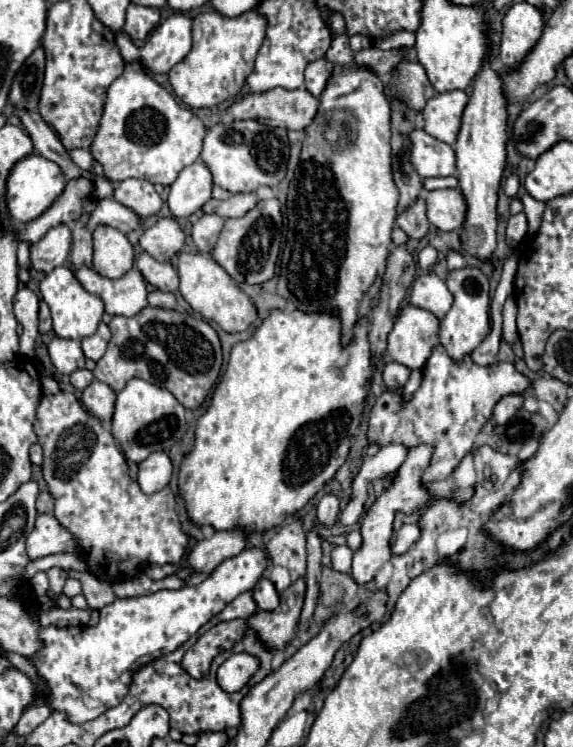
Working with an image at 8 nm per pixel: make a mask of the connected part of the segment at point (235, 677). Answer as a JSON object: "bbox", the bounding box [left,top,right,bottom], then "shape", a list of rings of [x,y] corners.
{"bbox":[217,654,259,690],"shape":[[[233,654],[217,672],[217,682],[223,690],[241,690],[259,668],[259,660],[251,654]]]}

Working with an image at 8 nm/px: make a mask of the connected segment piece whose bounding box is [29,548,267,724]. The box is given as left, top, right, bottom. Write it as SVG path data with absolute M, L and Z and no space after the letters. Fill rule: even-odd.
M245 548L241 554L219 564L199 586L159 590L149 596L117 598L113 604L101 608L97 626L41 630L39 638L43 646L29 660L41 682L47 684L47 700L51 710L65 714L73 724L83 724L117 706L127 696L133 674L141 666L185 644L233 598L251 590L265 568L267 552L259 548Z

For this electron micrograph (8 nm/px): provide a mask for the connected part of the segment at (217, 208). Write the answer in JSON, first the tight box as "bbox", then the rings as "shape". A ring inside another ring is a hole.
{"bbox":[203,192,259,218],"shape":[[[247,192],[247,194],[233,194],[227,200],[209,200],[203,206],[203,212],[207,214],[219,214],[223,218],[237,218],[247,214],[255,204],[259,202],[255,192]]]}

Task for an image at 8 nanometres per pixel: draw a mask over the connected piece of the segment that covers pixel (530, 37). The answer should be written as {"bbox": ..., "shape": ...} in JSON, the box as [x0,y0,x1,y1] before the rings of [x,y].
{"bbox":[499,2,543,68],"shape":[[[529,2],[513,4],[503,16],[499,60],[505,68],[515,68],[537,44],[543,32],[543,16]]]}

